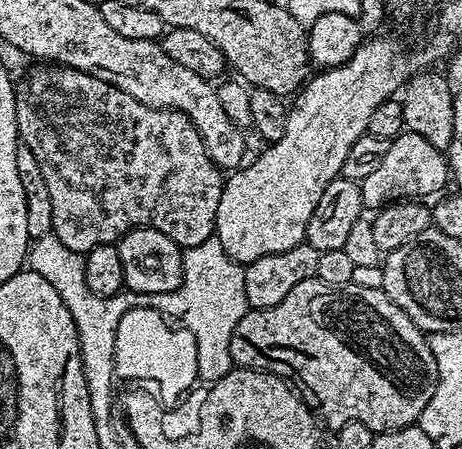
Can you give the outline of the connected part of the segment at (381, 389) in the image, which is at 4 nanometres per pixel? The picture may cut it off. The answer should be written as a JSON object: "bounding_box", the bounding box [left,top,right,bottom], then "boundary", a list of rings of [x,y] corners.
{"bounding_box":[231,278,439,432],"boundary":[[[318,278],[295,284],[279,304],[266,310],[245,311],[231,336],[231,356],[238,367],[265,370],[292,384],[302,402],[326,427],[340,428],[348,422],[362,422],[375,432],[401,430],[420,419],[423,408],[435,396],[439,368],[429,347],[429,339],[376,286],[328,286]]]}

